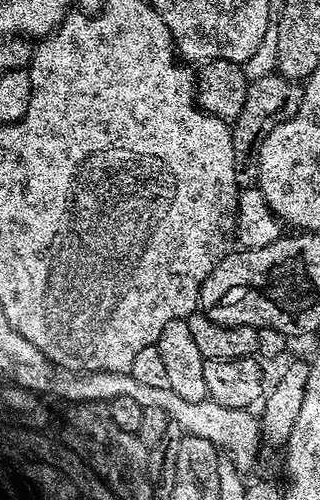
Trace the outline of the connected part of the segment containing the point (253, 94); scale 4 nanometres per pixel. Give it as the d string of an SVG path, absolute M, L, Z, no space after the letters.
M279 71L264 73L260 78L253 80L246 91L246 104L231 122L232 142L234 143L234 179L237 186L252 187L260 179L260 144L278 127L278 123L286 123L298 111L302 103L304 87L301 82L291 81Z

